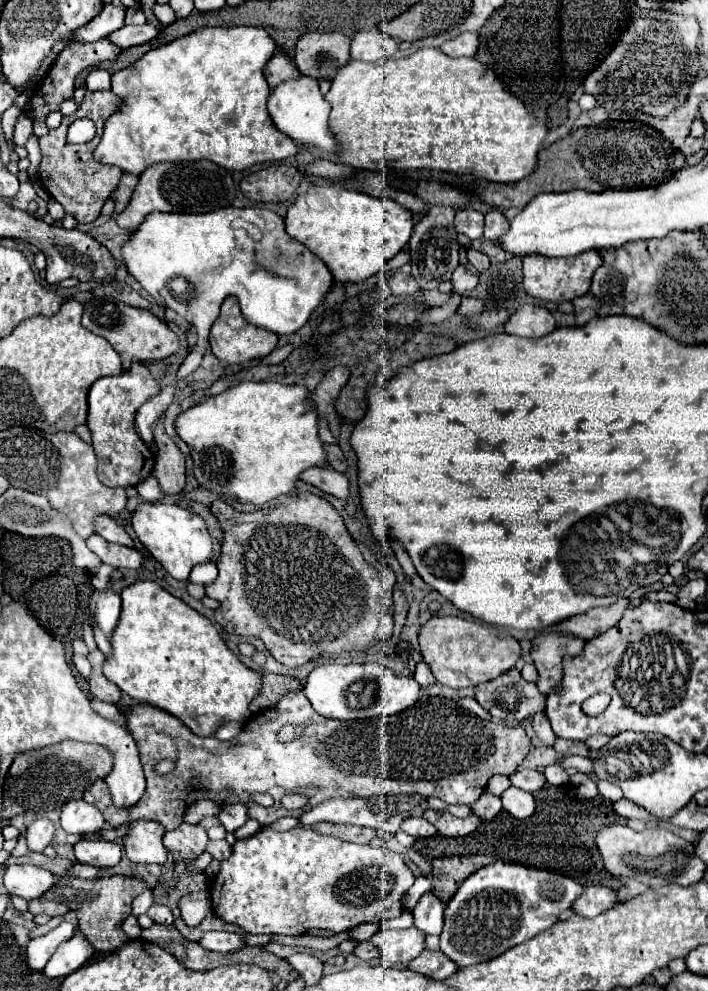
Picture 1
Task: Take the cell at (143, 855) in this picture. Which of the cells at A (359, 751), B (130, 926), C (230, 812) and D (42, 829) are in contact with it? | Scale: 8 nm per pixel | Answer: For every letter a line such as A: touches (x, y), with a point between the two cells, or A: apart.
A: touches (150, 820)
B: apart
C: apart
D: apart

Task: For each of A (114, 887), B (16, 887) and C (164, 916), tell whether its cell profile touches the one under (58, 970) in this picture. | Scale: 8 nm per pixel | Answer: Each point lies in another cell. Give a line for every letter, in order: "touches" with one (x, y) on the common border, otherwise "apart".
A: touches (86, 939)
B: apart
C: apart

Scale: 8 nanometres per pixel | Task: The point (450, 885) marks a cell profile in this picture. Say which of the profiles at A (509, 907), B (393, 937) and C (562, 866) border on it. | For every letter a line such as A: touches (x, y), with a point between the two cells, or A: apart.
A: touches (468, 878)
B: apart
C: touches (485, 854)

